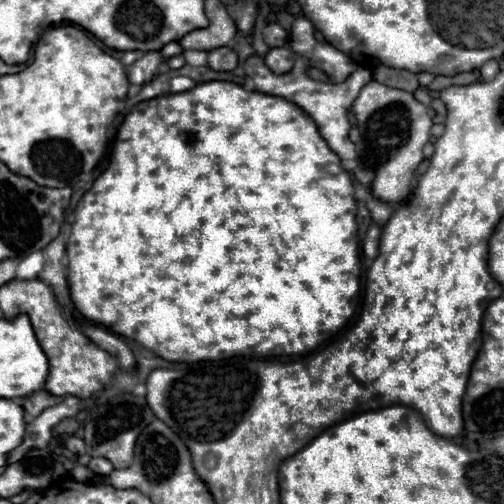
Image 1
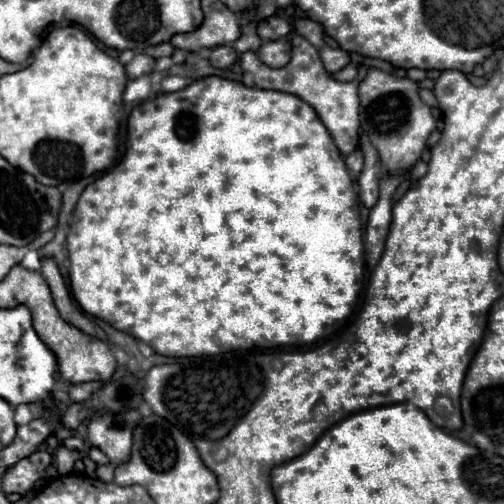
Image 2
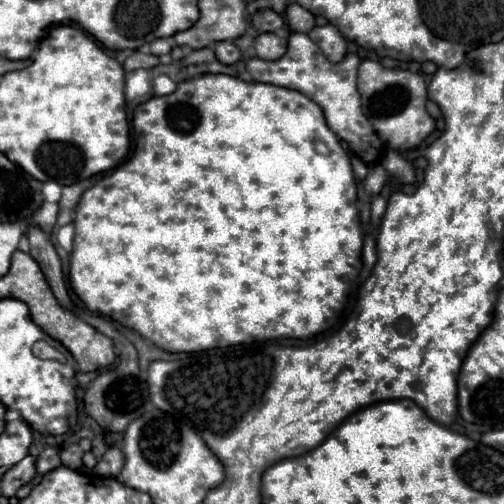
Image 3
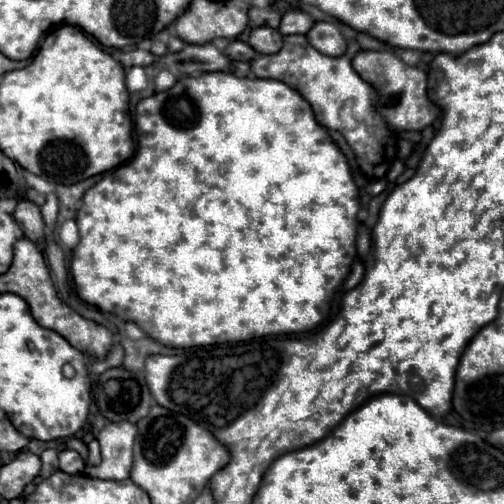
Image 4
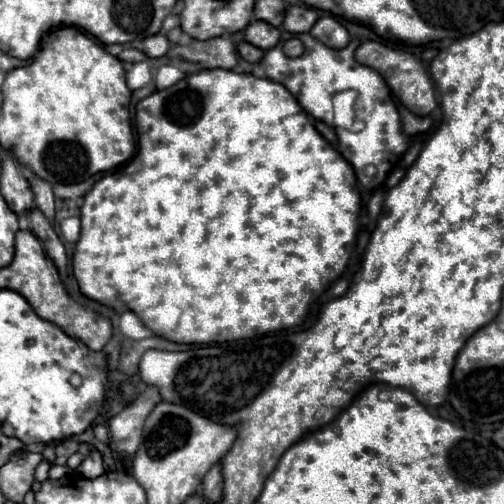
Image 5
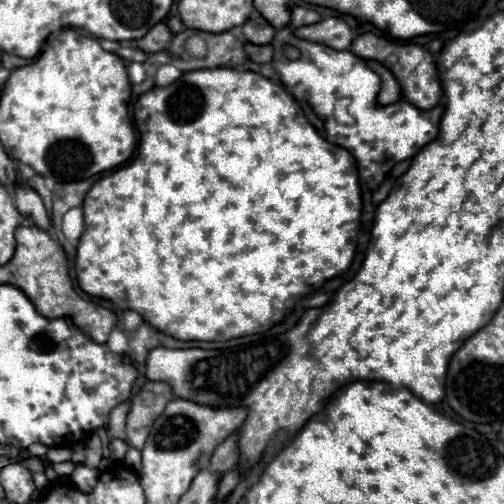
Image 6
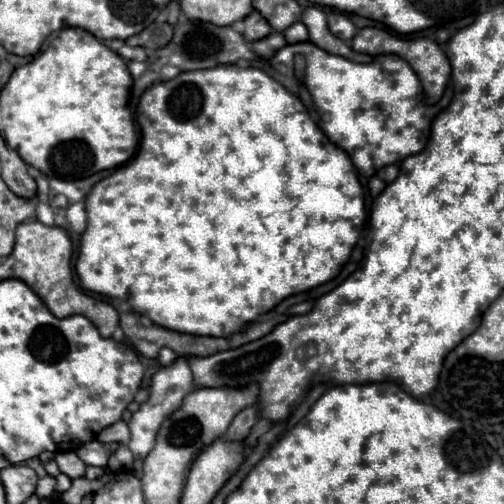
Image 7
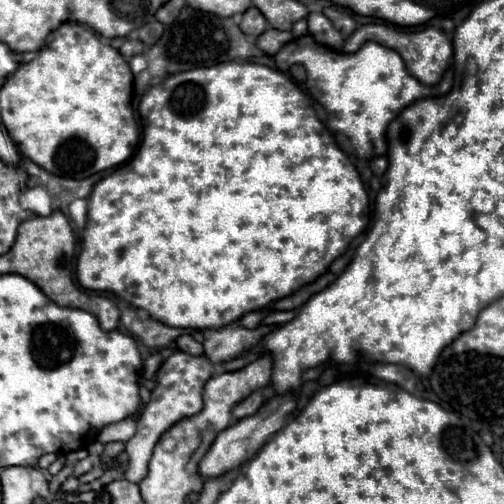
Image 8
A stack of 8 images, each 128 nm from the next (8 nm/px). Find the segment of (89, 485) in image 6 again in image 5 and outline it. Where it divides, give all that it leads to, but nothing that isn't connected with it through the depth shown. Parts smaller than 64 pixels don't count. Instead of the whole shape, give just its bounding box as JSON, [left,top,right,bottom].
[78,448,104,478]

